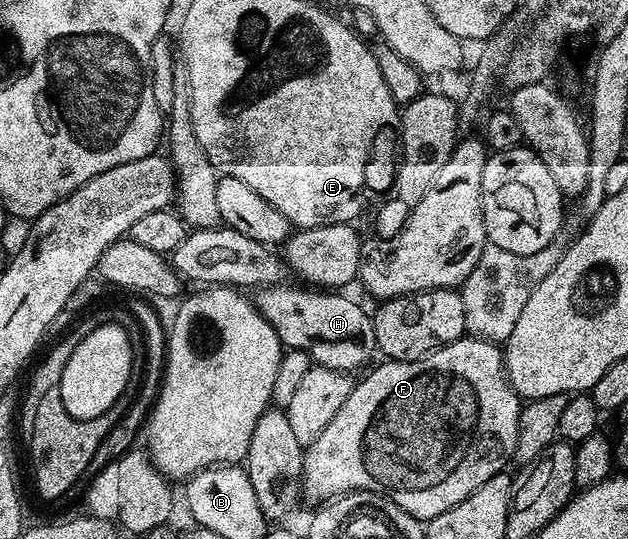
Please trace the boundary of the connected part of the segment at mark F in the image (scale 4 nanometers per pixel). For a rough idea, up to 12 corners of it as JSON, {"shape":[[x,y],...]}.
{"shape":[[464,335],[354,382],[301,493],[426,523],[512,460],[504,350]]}

